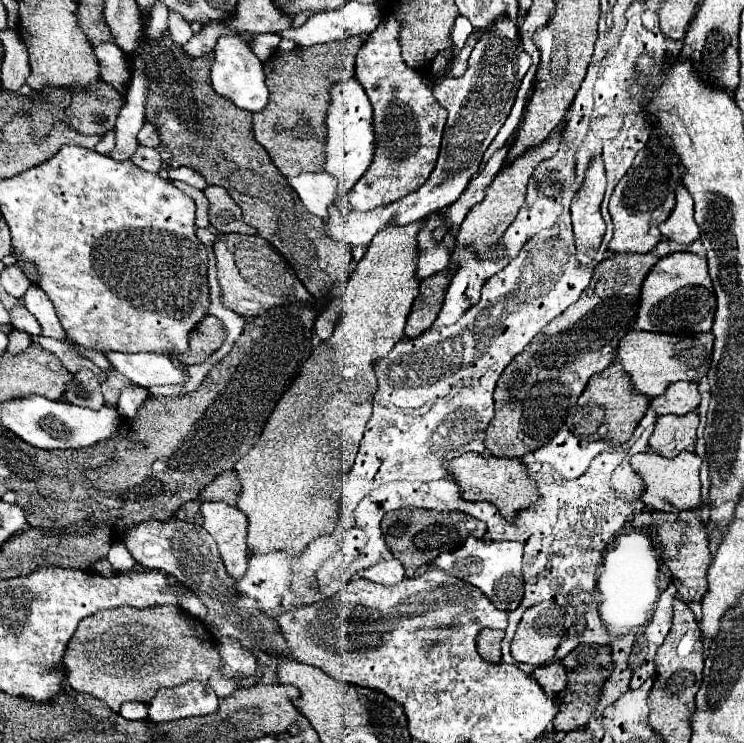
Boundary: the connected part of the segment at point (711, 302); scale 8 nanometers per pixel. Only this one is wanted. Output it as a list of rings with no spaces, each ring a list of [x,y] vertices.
[[[674,252],[662,256],[644,278],[634,328],[650,332],[666,332],[666,334],[710,332],[714,320],[714,308],[716,308],[716,296],[708,276],[706,260],[690,252]]]

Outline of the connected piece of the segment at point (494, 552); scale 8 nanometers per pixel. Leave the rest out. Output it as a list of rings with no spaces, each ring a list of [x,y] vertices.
[[[468,538],[458,552],[448,552],[438,556],[434,564],[426,566],[424,570],[440,568],[446,570],[448,574],[462,578],[470,582],[472,586],[480,588],[484,596],[490,598],[492,604],[496,604],[498,610],[510,612],[516,610],[522,594],[524,594],[524,582],[522,582],[522,544],[518,542],[490,542],[490,540],[478,540],[478,538]]]

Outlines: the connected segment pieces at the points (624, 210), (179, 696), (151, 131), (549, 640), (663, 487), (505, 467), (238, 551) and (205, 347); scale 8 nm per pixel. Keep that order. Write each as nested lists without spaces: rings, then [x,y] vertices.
[[[644,148],[634,158],[632,168],[618,182],[610,198],[610,216],[614,222],[614,236],[608,244],[612,254],[646,254],[660,242],[658,224],[666,220],[674,206],[674,186],[682,180],[682,164],[668,148]]]
[[[188,680],[182,686],[158,690],[148,709],[148,718],[152,722],[204,716],[218,710],[218,696],[204,682]]]
[[[144,124],[144,128],[138,132],[138,142],[142,146],[152,146],[156,148],[158,146],[158,134],[156,134],[156,128],[152,124]]]
[[[540,602],[532,608],[528,608],[518,624],[518,630],[514,634],[514,640],[510,644],[510,654],[516,662],[526,662],[534,666],[542,666],[546,660],[550,660],[566,634],[566,630],[572,626],[572,616],[556,602]]]
[[[686,450],[674,458],[666,458],[654,452],[642,452],[630,458],[632,470],[644,482],[644,492],[640,494],[640,500],[650,510],[664,510],[664,512],[680,512],[680,510],[696,508],[702,504],[700,478],[698,478],[700,464],[702,460],[694,452],[686,452]]]
[[[466,452],[458,458],[444,460],[444,466],[452,474],[454,482],[460,486],[460,496],[464,500],[486,500],[494,504],[502,512],[502,516],[506,516],[506,520],[514,520],[514,512],[518,512],[518,508],[526,508],[536,500],[534,480],[528,476],[526,466],[516,458],[486,458],[478,452]]]
[[[204,502],[200,506],[204,516],[204,528],[216,540],[218,552],[226,566],[226,572],[234,582],[240,582],[246,574],[248,544],[246,544],[246,514],[224,502]]]
[[[204,316],[196,324],[196,328],[190,332],[188,340],[190,340],[188,352],[172,356],[172,358],[182,364],[200,364],[210,356],[210,352],[214,352],[222,344],[224,340],[222,324],[218,324],[218,318],[214,316]]]

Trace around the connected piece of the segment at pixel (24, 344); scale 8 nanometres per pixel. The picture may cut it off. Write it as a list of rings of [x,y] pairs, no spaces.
[[[14,330],[14,340],[10,342],[8,350],[12,350],[12,354],[20,354],[20,352],[24,352],[30,344],[32,344],[32,336],[30,336],[28,332]]]

